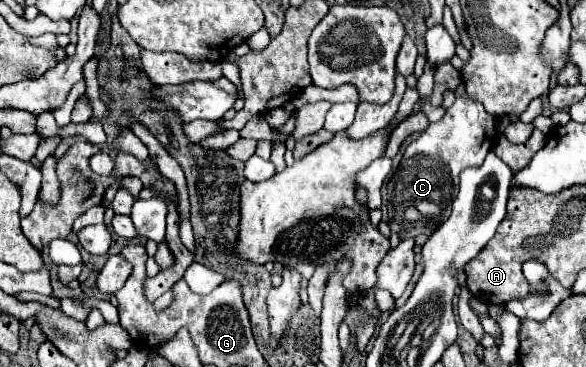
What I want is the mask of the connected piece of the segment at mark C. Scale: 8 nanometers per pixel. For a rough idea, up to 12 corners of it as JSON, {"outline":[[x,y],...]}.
{"outline":[[463,84],[387,184],[391,248],[451,214],[497,142]]}

